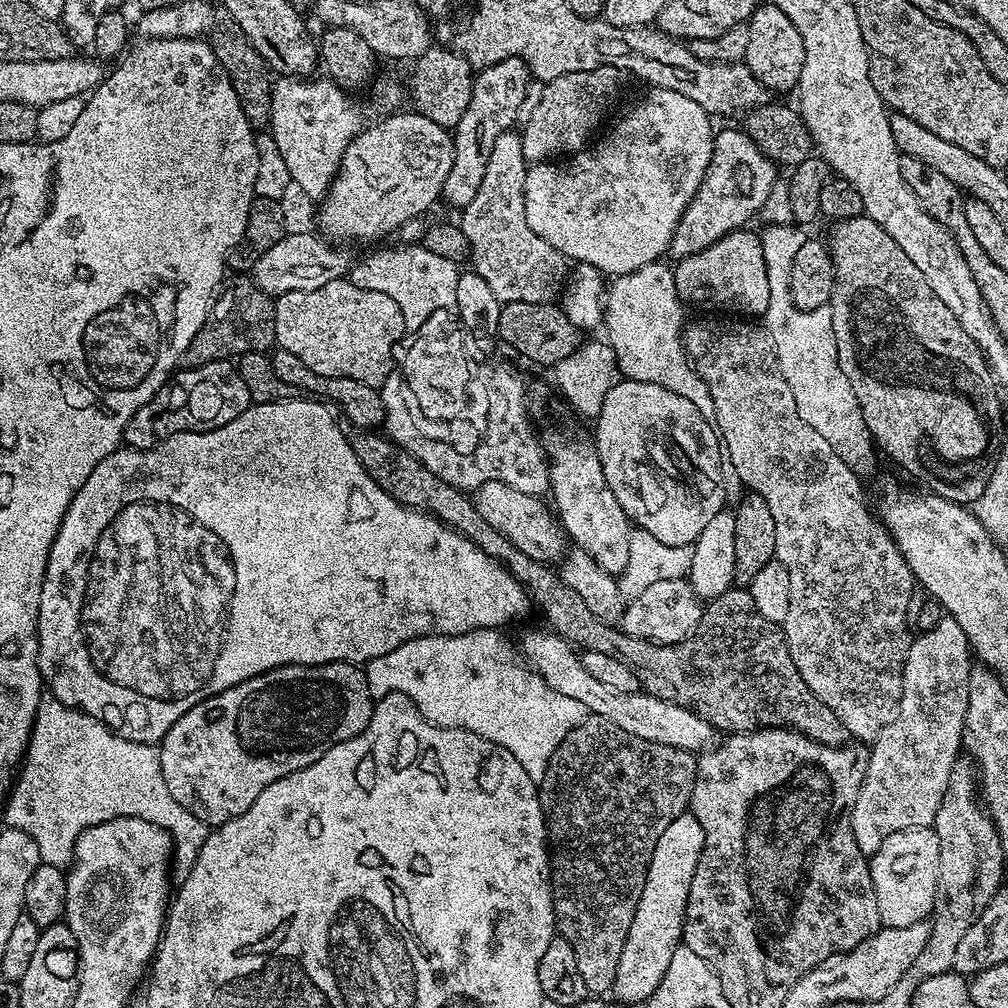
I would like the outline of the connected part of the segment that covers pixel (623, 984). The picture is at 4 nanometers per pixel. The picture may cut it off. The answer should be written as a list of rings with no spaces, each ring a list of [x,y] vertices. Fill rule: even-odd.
[[[691,814],[674,818],[662,830],[662,838],[658,838],[646,870],[646,886],[642,886],[642,898],[638,898],[630,934],[626,934],[626,946],[622,946],[622,958],[618,958],[612,992],[622,1003],[640,1006],[651,998],[669,969],[676,948],[681,947],[690,882],[694,882],[694,870],[698,870],[703,849],[704,831],[698,818]]]

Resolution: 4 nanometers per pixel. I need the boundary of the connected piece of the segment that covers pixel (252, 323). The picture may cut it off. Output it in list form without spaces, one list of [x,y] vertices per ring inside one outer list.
[[[251,278],[237,280],[240,281],[230,285],[228,289],[225,287],[213,299],[206,322],[201,328],[196,329],[190,346],[184,351],[182,361],[184,368],[197,368],[206,362],[232,360],[246,355],[247,352],[267,353],[276,344],[274,330],[276,306],[273,297],[267,296]]]

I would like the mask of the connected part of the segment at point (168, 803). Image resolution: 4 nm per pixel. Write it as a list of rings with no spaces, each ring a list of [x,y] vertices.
[[[48,694],[43,697],[36,711],[34,718],[34,726],[32,733],[28,739],[28,748],[24,752],[24,759],[18,768],[18,775],[15,777],[10,795],[7,797],[8,805],[4,808],[4,816],[7,827],[17,828],[23,832],[28,832],[30,838],[34,838],[34,842],[38,842],[38,854],[43,863],[50,866],[58,866],[67,869],[72,862],[72,855],[76,853],[76,839],[86,831],[87,828],[93,828],[95,824],[101,824],[107,820],[113,820],[119,816],[137,816],[143,820],[149,820],[151,824],[157,824],[160,828],[165,828],[169,836],[172,837],[172,864],[177,873],[183,874],[190,871],[194,866],[194,862],[198,858],[198,850],[202,850],[202,842],[207,838],[210,831],[209,825],[204,824],[198,818],[194,818],[194,814],[190,814],[190,810],[186,810],[186,806],[182,806],[178,802],[174,802],[174,794],[170,794],[170,790],[166,790],[166,778],[162,778],[162,766],[160,765],[160,753],[157,745],[143,744],[142,742],[134,742],[127,740],[118,735],[117,732],[110,731],[101,720],[95,720],[92,716],[87,716],[85,712],[79,708],[71,708],[61,702],[58,697]]]

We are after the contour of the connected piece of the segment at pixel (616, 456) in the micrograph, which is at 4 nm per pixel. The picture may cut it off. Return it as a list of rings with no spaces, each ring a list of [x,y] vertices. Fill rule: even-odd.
[[[620,378],[606,394],[600,413],[594,418],[594,447],[610,490],[631,523],[650,530],[666,546],[695,544],[710,518],[726,508],[724,476],[720,472],[722,441],[713,421],[707,415],[704,417],[700,408],[697,401],[682,398],[682,394],[666,390],[666,386]]]

